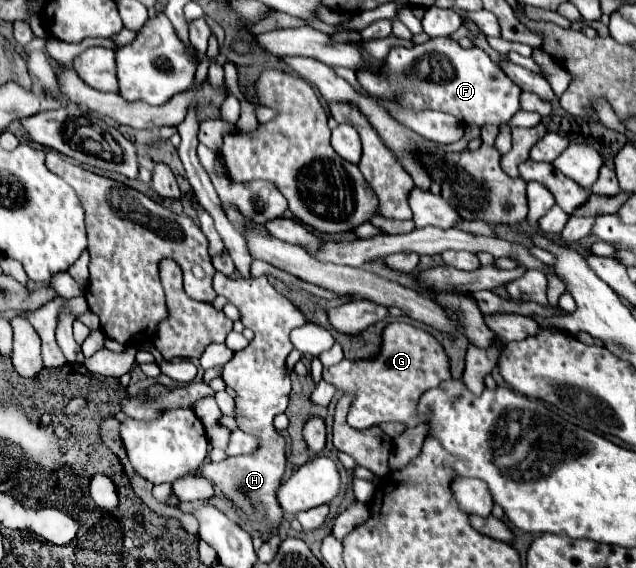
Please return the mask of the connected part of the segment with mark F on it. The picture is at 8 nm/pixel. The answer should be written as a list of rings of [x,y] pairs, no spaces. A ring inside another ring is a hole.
[[[436,37],[412,49],[394,47],[378,73],[358,73],[360,85],[382,99],[396,101],[410,109],[436,109],[458,117],[462,123],[476,125],[502,125],[520,111],[522,89],[478,47],[462,49],[448,37]],[[426,59],[430,77],[420,77],[416,71],[418,61]]]

